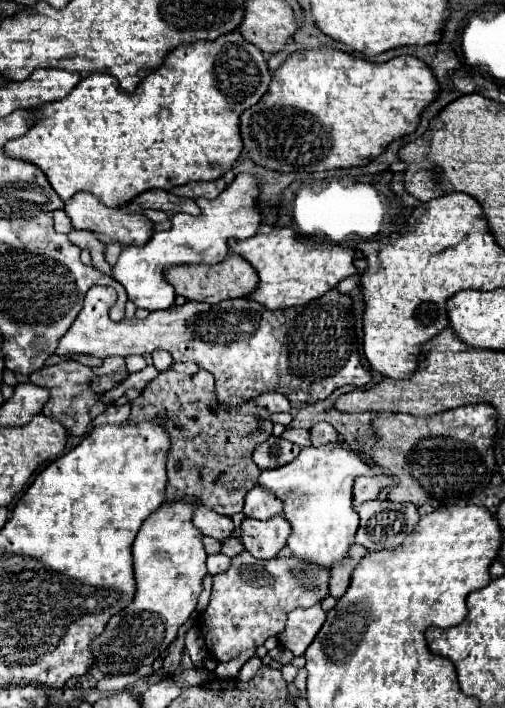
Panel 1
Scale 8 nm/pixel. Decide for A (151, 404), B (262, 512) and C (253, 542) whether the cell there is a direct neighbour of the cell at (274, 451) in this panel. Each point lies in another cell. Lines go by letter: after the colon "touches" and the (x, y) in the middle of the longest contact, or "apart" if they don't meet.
A: touches (253, 451)
B: apart
C: apart

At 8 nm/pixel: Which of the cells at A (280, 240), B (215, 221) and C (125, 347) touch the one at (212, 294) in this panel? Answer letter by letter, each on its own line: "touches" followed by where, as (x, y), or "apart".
A: touches (250, 265)
B: touches (187, 264)
C: touches (218, 302)

